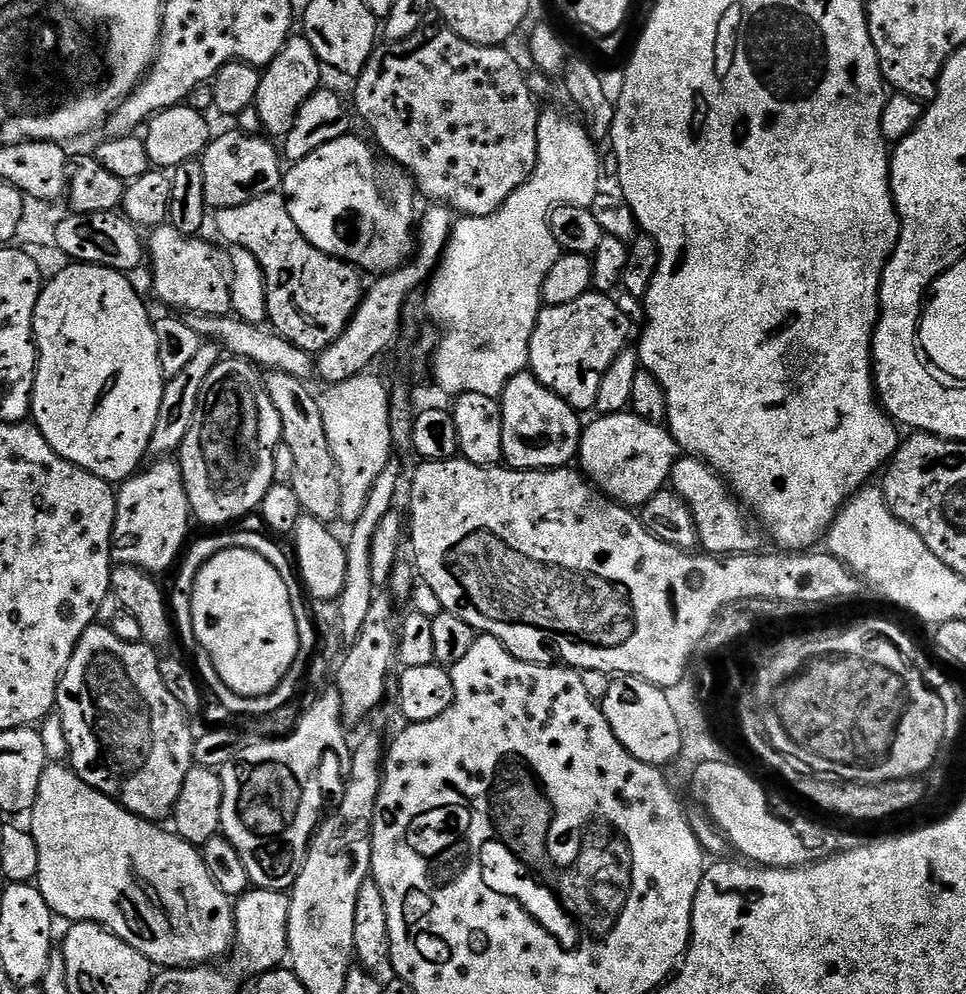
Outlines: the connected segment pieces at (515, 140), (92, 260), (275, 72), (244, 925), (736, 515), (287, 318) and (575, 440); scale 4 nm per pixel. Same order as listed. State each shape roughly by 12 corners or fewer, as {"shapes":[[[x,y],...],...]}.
{"shapes":[[[381,43],[354,112],[415,187],[494,214],[536,169],[504,46]],[[119,211],[68,214],[57,244],[69,261],[132,274],[141,229]],[[302,34],[263,69],[254,105],[287,136],[322,65]],[[288,892],[234,904],[234,952],[255,974],[288,955]],[[681,455],[670,488],[693,516],[699,547],[723,558],[759,549],[724,477]],[[279,191],[219,209],[258,258],[271,327],[319,354],[360,305],[361,273],[313,246]],[[531,371],[500,400],[503,463],[577,459],[581,413]]]}

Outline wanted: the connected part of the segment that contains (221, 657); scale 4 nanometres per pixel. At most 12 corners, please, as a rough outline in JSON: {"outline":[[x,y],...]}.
{"outline":[[233,546],[201,566],[195,643],[234,694],[283,685],[300,653],[278,570]]}

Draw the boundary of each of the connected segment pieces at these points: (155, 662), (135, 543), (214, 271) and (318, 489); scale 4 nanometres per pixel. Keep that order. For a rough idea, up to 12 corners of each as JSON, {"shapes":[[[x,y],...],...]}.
{"shapes":[[[96,622],[56,695],[72,771],[153,822],[194,731],[157,649]],[[160,458],[116,492],[112,559],[173,567],[189,539],[179,463]],[[151,233],[156,296],[201,316],[232,312],[226,268],[199,235]],[[281,372],[265,388],[293,451],[307,515],[340,517],[340,475],[319,401]]]}

